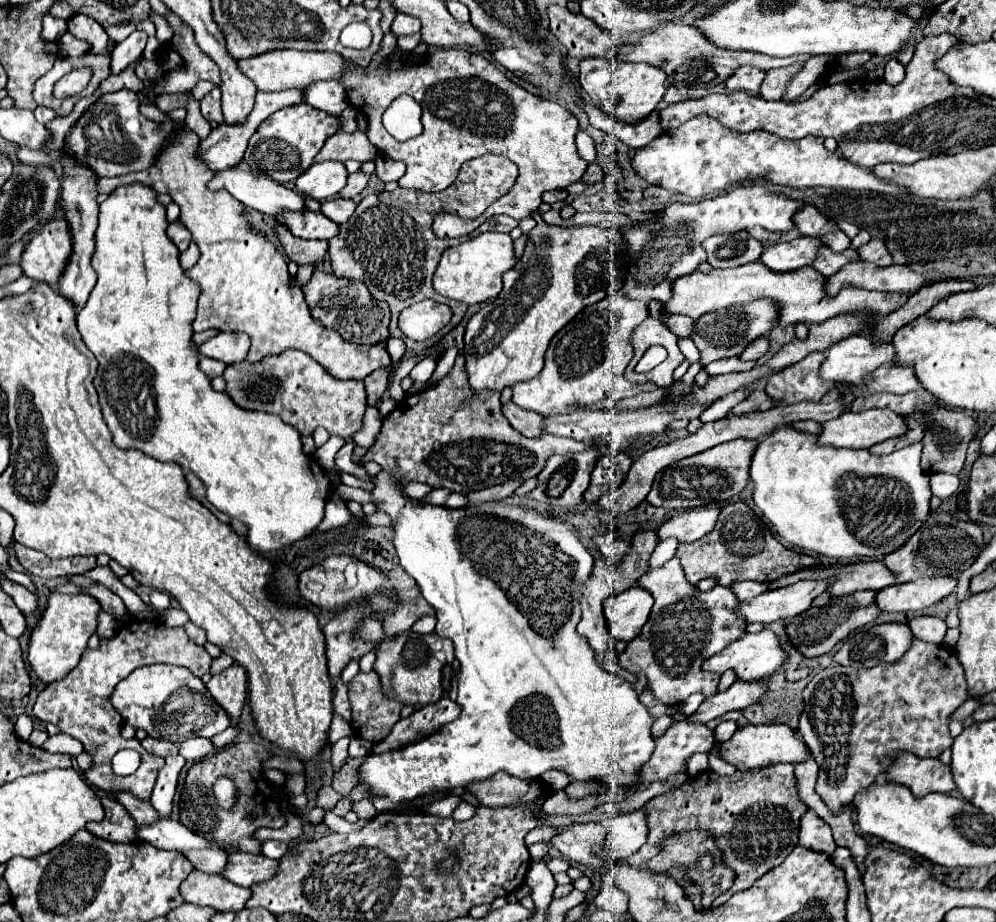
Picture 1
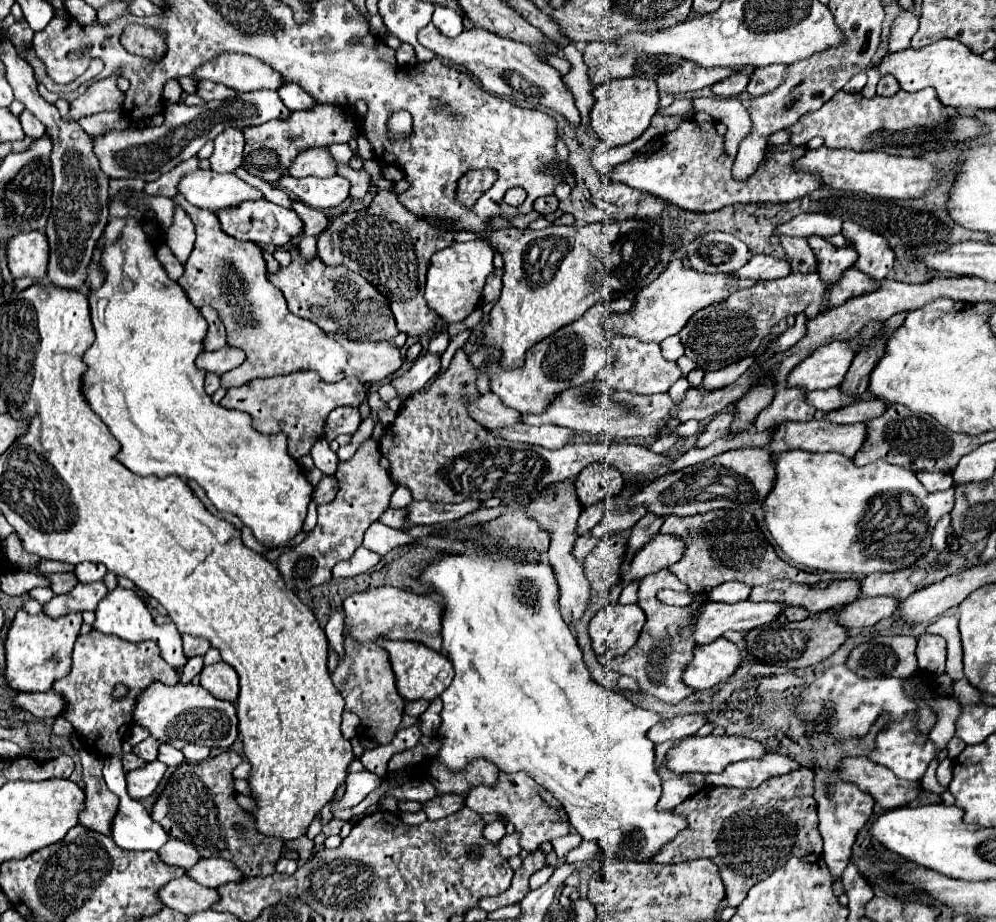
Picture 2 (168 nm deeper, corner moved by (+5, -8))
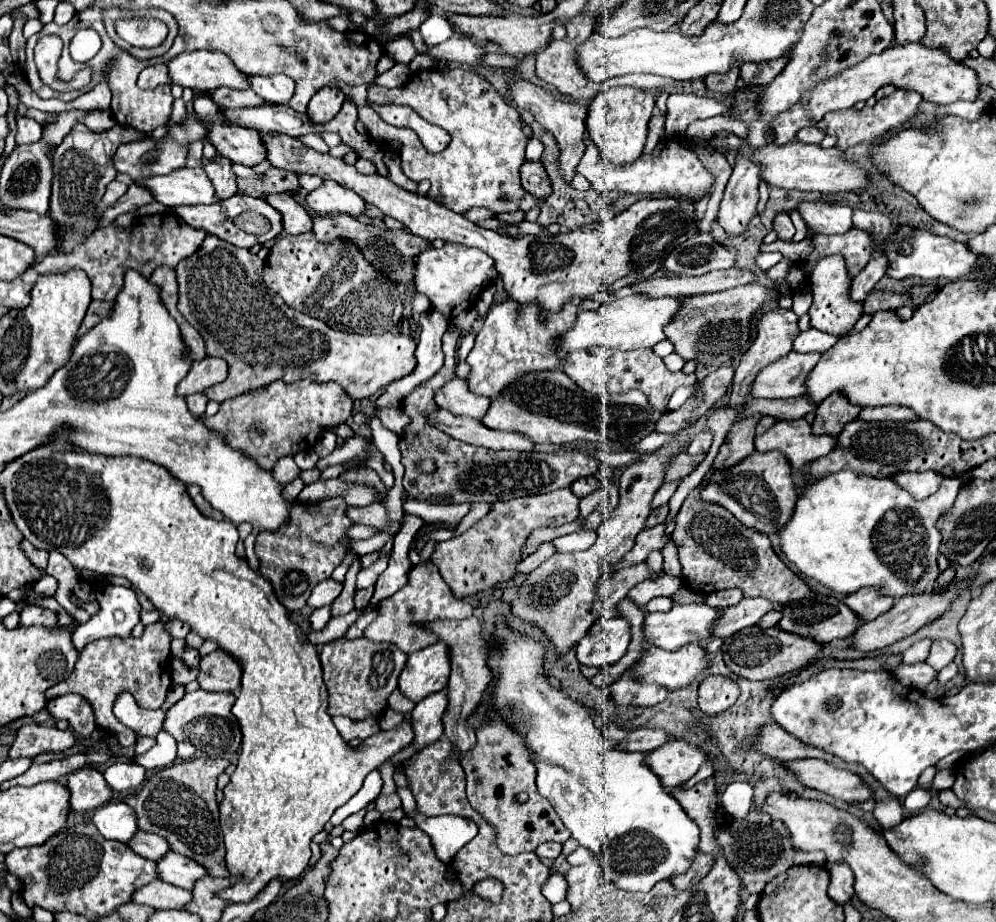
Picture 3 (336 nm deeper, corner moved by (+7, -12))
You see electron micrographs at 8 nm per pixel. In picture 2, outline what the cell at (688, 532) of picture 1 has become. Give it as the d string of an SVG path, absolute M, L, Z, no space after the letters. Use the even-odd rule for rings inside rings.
M657 534L647 546L643 546L631 560L629 570L623 574L621 584L631 584L635 580L641 580L649 574L655 574L663 568L669 568L669 564L677 562L683 554L683 540L677 540L669 534Z

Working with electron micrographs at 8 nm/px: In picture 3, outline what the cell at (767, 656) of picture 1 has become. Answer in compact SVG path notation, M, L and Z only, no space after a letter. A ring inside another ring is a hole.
M693 642L675 652L653 646L633 672L645 682L663 684L667 690L679 690L691 684L709 666L711 660L705 648Z

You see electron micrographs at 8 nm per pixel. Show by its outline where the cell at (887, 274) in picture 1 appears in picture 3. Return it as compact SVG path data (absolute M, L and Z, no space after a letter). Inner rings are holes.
M747 284L715 294L691 296L691 300L683 302L683 308L677 312L675 320L665 328L665 332L675 346L675 352L683 360L719 368L735 358L741 358L741 354L749 348L749 330L755 314L771 302L779 302L779 298L781 292L777 286L767 288L761 284Z

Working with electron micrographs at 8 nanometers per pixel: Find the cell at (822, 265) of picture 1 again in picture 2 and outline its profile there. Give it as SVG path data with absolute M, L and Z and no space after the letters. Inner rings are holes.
M779 234L779 240L785 250L785 260L791 264L793 272L815 272L817 260L807 244L807 238L793 238Z

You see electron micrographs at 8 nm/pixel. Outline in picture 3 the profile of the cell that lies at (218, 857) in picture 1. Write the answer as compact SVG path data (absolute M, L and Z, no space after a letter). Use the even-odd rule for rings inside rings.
M139 832L139 836L135 836L135 840L129 842L129 846L143 858L149 858L153 862L161 860L167 852L171 852L171 844L167 844L167 840L163 840L163 836L155 836L155 834L147 834L147 832Z

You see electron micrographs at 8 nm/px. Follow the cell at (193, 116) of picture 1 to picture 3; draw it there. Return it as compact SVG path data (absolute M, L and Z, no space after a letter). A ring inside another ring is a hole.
M147 66L141 74L139 74L139 88L155 88L159 84L171 84L167 66Z

